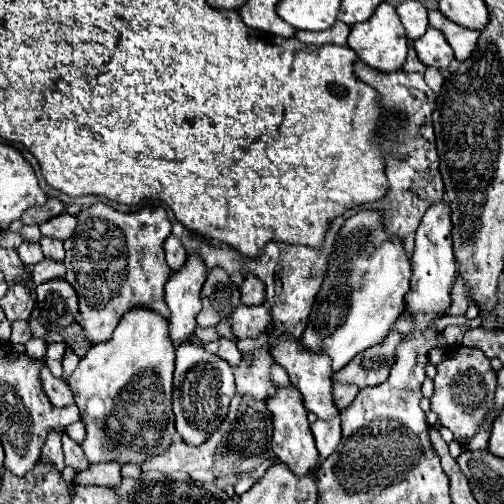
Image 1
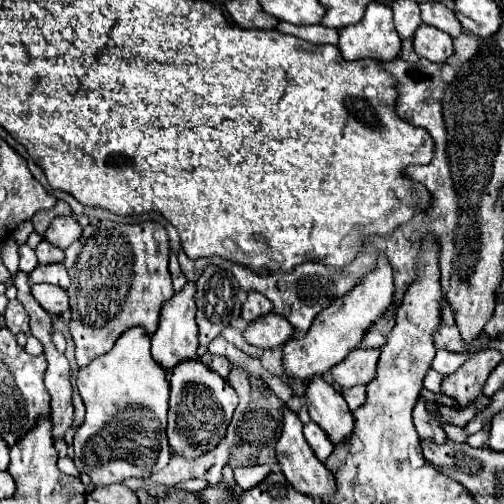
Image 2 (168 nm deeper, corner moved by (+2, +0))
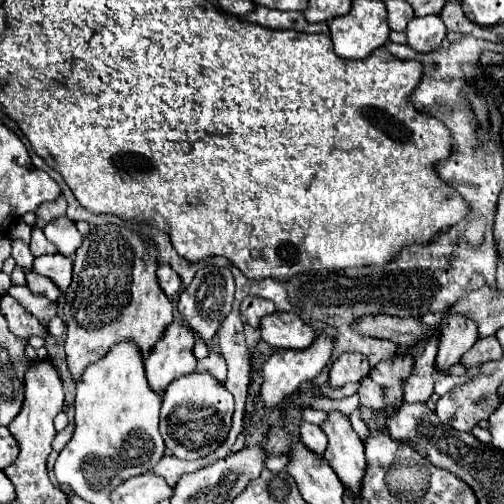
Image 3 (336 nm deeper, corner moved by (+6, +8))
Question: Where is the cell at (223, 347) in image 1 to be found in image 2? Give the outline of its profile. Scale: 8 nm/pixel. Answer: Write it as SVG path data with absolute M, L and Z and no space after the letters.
M203 354L201 356L201 360L211 368L211 370L215 370L217 374L221 374L223 378L227 378L227 374L229 374L229 370L231 370L231 362L225 358L225 356L215 356L215 354Z

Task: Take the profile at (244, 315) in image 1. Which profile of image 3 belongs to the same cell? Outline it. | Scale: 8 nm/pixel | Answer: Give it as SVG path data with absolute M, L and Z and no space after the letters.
M275 312L261 320L261 338L273 348L309 348L317 332L293 312Z

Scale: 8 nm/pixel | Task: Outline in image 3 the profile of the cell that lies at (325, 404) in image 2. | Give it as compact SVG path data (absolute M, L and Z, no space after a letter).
M329 412L327 422L321 426L329 438L323 458L343 482L347 494L357 498L361 494L361 480L365 476L365 446L351 428L349 418L339 412Z

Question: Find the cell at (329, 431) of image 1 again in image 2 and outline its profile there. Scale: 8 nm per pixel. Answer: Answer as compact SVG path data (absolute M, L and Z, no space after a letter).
M309 422L309 424L305 424L303 434L305 434L305 440L309 442L309 446L313 448L315 456L317 456L321 462L325 462L327 456L333 452L333 442L331 442L329 436L323 432L323 428L321 428L319 424L315 424L315 422Z

